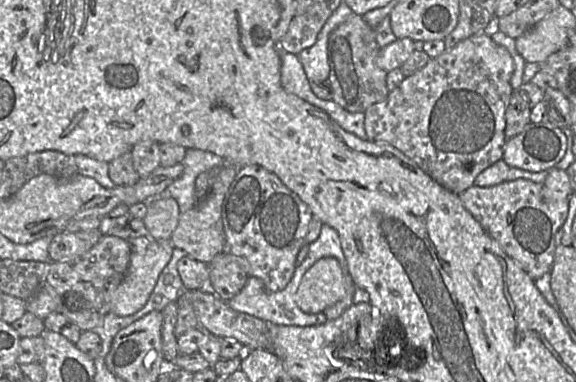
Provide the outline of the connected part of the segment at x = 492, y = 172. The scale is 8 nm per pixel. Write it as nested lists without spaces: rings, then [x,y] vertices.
[[[501,159],[479,173],[475,178],[474,185],[479,187],[490,187],[516,179],[526,179],[542,184],[546,175],[547,171],[531,172],[511,167]]]

